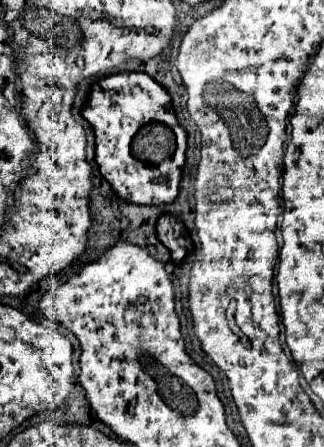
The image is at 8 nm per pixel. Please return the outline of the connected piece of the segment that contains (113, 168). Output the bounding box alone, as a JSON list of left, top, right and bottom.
[81,72,187,204]

